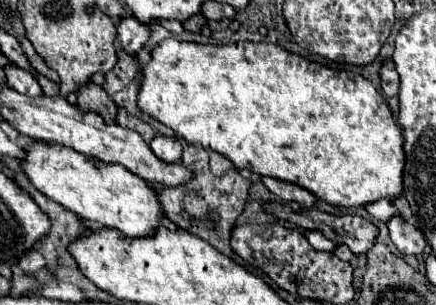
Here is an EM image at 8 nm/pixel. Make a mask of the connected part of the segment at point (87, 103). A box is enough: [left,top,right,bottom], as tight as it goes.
[75,81,117,123]

